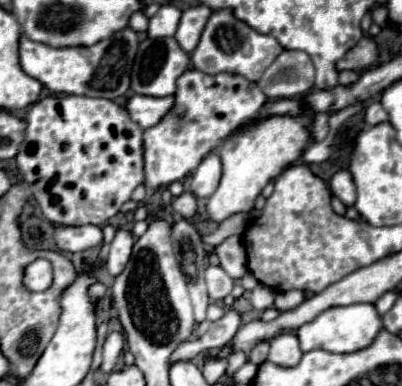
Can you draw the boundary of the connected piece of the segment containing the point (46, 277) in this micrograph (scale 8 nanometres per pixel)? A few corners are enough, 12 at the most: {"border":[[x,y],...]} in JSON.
{"border":[[46,259],[26,267],[24,285],[46,291],[52,285],[52,269]]}

